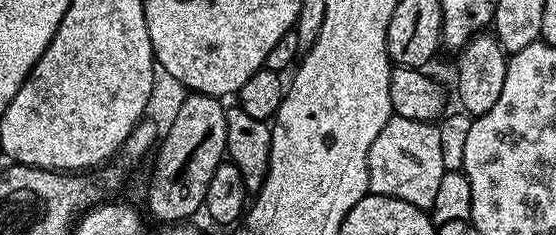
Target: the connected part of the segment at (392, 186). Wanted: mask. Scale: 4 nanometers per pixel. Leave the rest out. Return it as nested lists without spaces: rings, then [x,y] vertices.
[[[394,116],[386,120],[386,128],[382,128],[374,144],[370,144],[369,191],[378,196],[406,200],[406,204],[414,204],[414,208],[425,212],[431,211],[446,171],[444,138],[438,127],[430,122],[406,120],[406,116]]]

